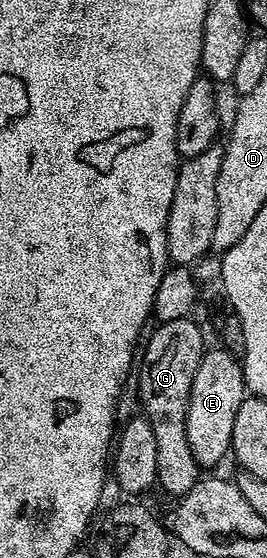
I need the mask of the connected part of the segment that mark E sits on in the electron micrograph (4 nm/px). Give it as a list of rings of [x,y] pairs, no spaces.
[[[223,348],[205,349],[198,372],[194,372],[194,384],[190,388],[190,400],[186,408],[186,440],[190,440],[190,452],[194,452],[194,460],[202,468],[216,466],[224,457],[229,457],[234,416],[238,416],[238,408],[244,403],[245,397],[241,359]]]

